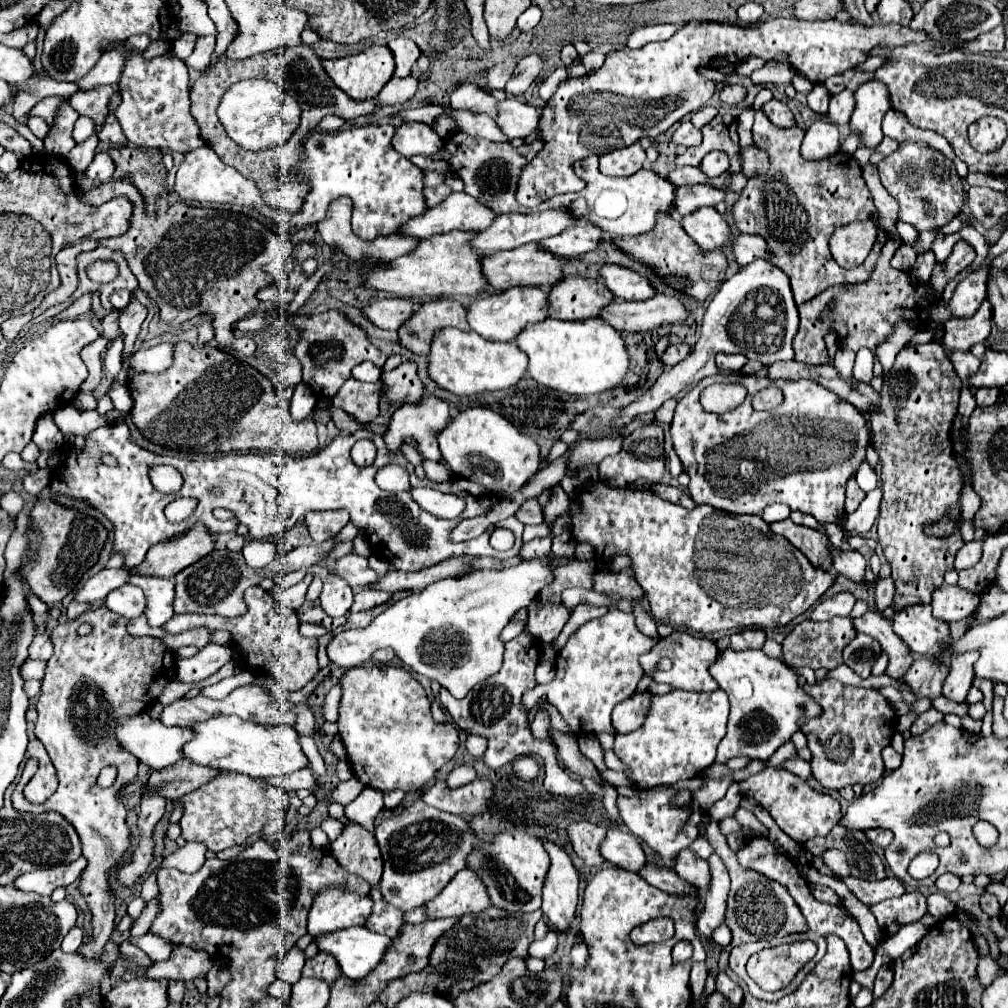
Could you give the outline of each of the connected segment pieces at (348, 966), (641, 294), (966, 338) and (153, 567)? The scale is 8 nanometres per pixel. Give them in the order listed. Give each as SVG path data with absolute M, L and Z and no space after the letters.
M347 928L347 930L337 930L335 934L323 934L323 938L315 938L319 950L323 952L329 952L337 958L339 966L341 966L341 972L351 978L351 980L361 980L365 976L369 976L381 962L383 962L383 956L387 954L387 950L391 948L393 944L393 938L385 936L385 934L375 934L367 928Z
M605 264L599 270L605 286L623 300L647 300L657 294L651 280L641 276L639 272L619 266L619 264Z
M985 298L977 312L969 318L949 318L945 322L943 350L945 352L965 352L979 342L985 342L991 334L991 304Z
M195 526L195 530L187 530L187 534L181 534L179 538L171 538L167 542L151 546L145 560L131 572L141 576L173 578L183 568L207 556L213 548L215 548L213 536L207 534L203 526Z

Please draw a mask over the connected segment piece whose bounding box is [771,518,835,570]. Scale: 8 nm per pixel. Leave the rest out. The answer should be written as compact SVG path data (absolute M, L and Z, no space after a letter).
M791 518L773 522L771 530L775 534L785 536L797 550L801 550L807 556L807 560L811 560L815 568L821 568L821 570L831 568L835 546L831 544L829 536L823 536L823 532L809 526L799 526Z

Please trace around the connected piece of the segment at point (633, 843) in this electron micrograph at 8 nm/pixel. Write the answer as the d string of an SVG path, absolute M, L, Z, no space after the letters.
M609 830L603 840L601 854L607 862L629 872L639 872L647 862L641 842L625 830Z

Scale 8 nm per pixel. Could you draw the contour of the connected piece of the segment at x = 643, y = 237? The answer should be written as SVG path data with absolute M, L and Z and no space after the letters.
M665 214L655 224L655 230L647 234L639 234L635 238L613 238L613 242L621 250L625 250L629 256L653 266L669 286L673 286L675 290L687 292L697 300L705 300L709 294L713 294L719 288L719 284L725 280L725 272L729 266L721 250L715 250L715 252L699 250L699 246L691 242L691 236L685 234L683 226L673 216L665 216Z

